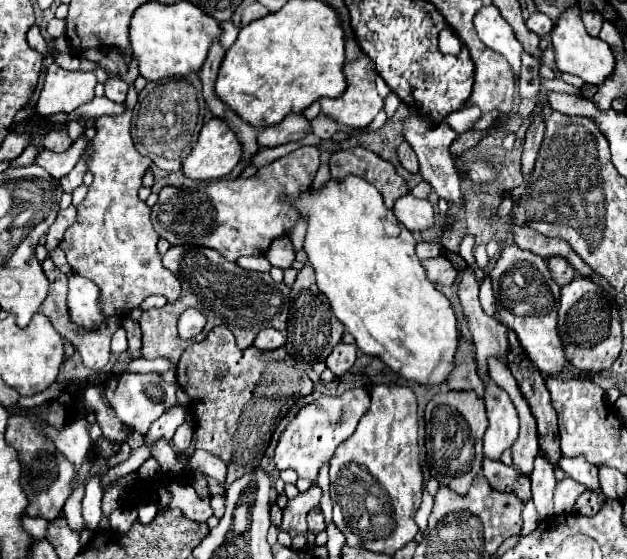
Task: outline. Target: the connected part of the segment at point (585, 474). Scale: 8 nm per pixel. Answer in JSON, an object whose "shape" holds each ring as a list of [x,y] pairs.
{"shape":[[[562,456],[558,460],[558,466],[566,472],[568,478],[584,484],[588,490],[592,492],[600,492],[600,484],[598,484],[598,470],[594,464],[588,464],[588,460],[584,460],[584,456],[574,456],[574,458],[566,458]]]}

